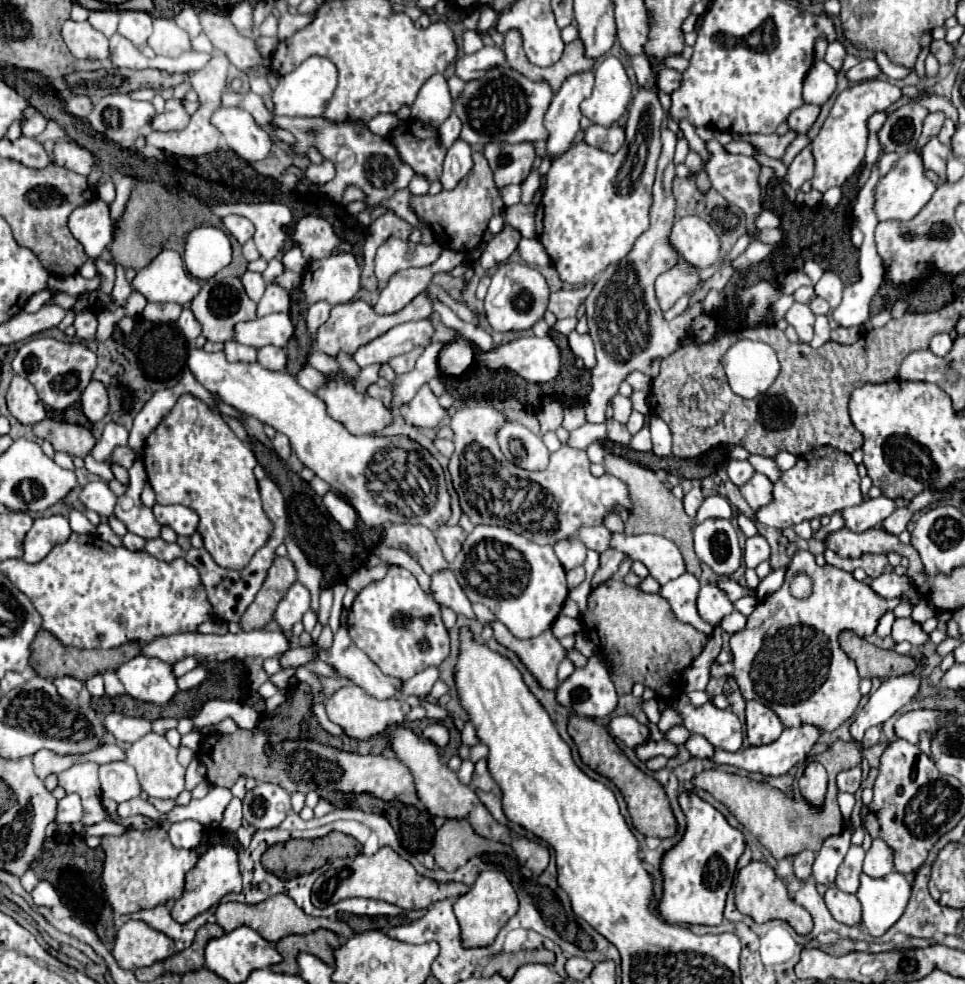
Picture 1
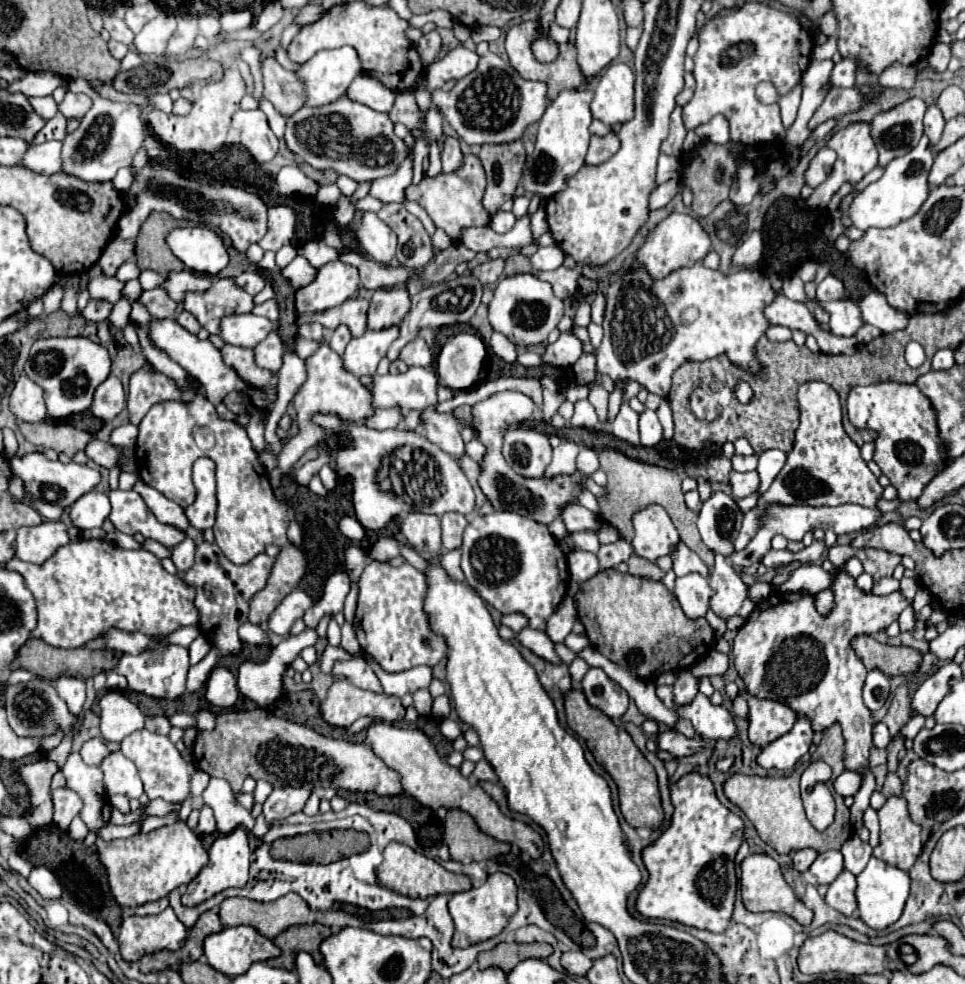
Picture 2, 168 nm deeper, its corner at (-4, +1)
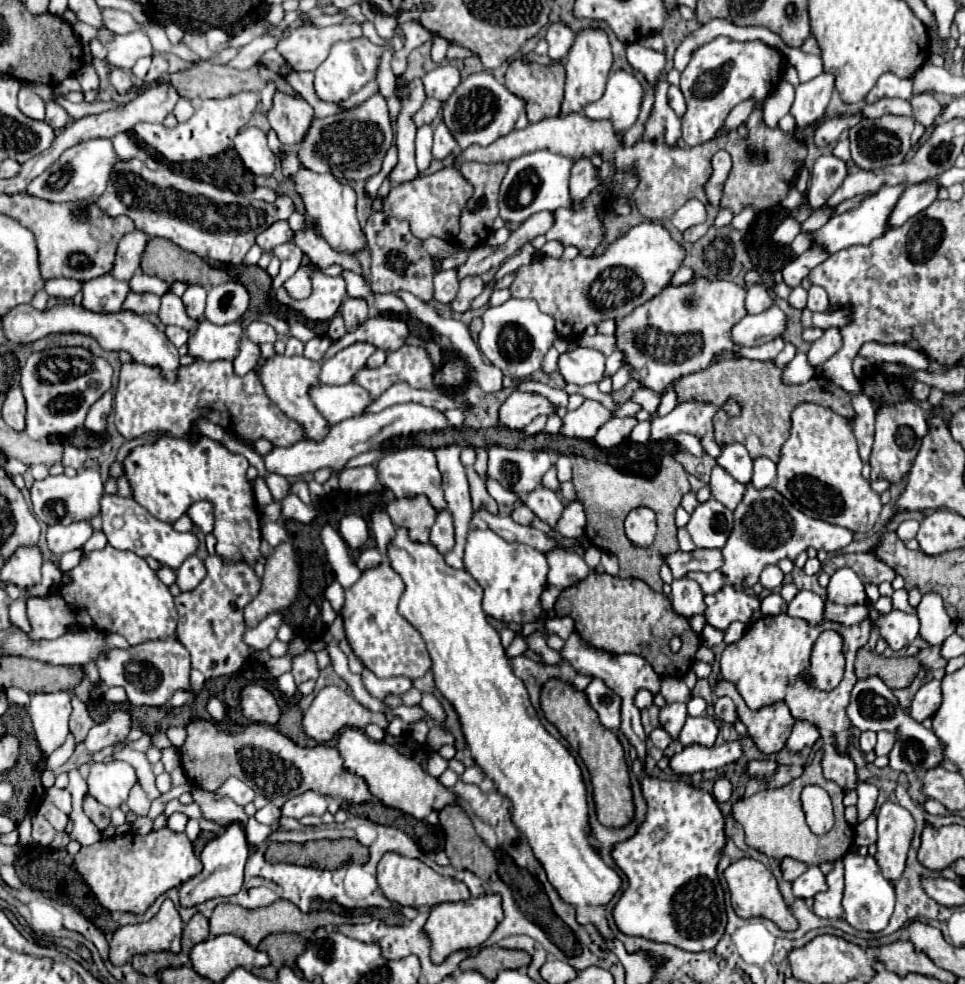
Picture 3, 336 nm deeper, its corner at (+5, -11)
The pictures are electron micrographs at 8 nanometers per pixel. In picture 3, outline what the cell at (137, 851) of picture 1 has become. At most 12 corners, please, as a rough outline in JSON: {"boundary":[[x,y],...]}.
{"boundary":[[168,827],[82,847],[104,909],[142,915],[202,871]]}

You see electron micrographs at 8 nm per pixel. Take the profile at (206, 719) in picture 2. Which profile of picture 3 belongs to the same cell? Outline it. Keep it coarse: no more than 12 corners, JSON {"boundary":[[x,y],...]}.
{"boundary":[[170,727],[166,731],[174,747],[186,741],[186,727]]}

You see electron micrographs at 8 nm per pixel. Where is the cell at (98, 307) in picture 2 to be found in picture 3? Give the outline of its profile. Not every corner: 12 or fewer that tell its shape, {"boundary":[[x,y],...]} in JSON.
{"boundary":[[102,275],[84,283],[82,307],[118,313],[130,287]]}

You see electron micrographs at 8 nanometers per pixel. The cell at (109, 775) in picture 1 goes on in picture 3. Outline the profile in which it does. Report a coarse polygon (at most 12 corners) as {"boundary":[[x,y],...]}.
{"boundary":[[124,761],[94,763],[88,793],[116,809],[136,771]]}

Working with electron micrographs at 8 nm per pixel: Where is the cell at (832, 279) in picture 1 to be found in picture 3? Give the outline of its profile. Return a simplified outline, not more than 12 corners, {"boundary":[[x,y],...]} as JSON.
{"boundary":[[822,287],[808,291],[810,311],[828,311],[828,295]]}

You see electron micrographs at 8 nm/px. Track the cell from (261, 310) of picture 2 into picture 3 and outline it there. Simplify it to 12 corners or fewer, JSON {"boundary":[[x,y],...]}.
{"boundary":[[258,319],[248,323],[246,335],[254,343],[274,343],[274,327]]}

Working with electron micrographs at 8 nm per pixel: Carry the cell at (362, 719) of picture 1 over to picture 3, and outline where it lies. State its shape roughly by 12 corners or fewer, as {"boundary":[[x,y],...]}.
{"boundary":[[324,687],[304,713],[304,731],[318,743],[340,729],[386,729],[374,713],[340,687]]}

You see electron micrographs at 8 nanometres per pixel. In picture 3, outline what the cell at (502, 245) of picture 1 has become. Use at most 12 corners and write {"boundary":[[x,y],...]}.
{"boundary":[[476,275],[464,277],[454,311],[464,313],[482,291],[484,281]]}

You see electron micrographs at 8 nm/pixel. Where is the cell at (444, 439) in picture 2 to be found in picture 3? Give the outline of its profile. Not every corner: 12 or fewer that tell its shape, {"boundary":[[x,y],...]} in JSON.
{"boundary":[[458,445],[436,453],[456,545],[444,559],[462,569],[474,511]]}

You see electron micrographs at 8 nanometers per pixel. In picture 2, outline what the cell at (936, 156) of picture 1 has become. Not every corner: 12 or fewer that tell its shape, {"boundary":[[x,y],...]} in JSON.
{"boundary":[[937,103],[925,111],[925,135],[937,143],[945,119]]}

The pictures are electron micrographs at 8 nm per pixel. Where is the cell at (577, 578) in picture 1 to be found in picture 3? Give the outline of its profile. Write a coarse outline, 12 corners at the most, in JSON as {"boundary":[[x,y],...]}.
{"boundary":[[554,549],[548,583],[574,587],[590,575],[582,555]]}

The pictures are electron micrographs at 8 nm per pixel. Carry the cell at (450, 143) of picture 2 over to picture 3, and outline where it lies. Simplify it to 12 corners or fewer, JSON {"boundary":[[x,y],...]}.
{"boundary":[[438,125],[434,131],[434,159],[442,161],[456,151],[450,131]]}

